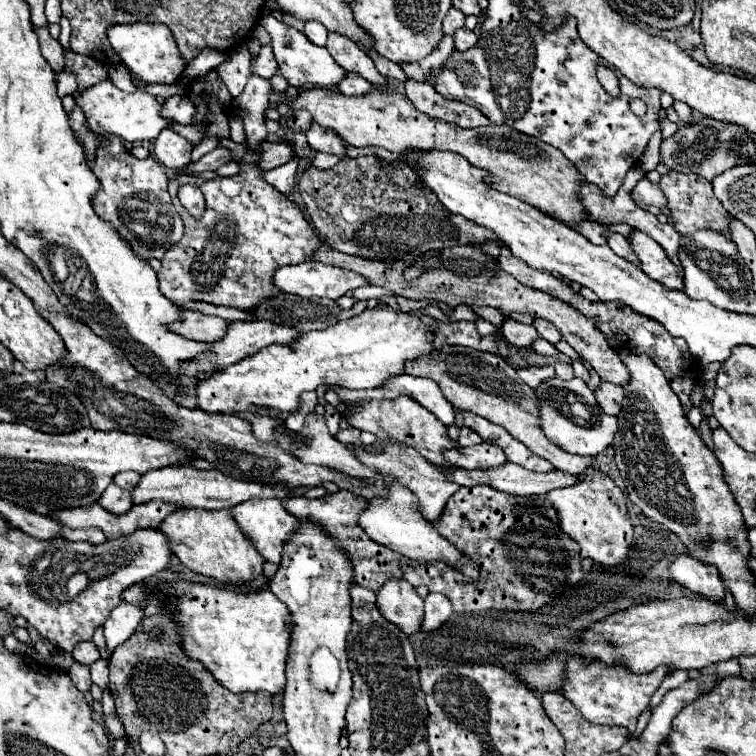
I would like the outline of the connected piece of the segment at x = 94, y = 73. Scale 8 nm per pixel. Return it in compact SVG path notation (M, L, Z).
M64 50L64 66L76 76L78 94L80 94L80 90L88 90L86 86L94 86L96 82L102 82L104 78L108 78L108 68L102 62L90 58L90 56L74 54L70 50Z

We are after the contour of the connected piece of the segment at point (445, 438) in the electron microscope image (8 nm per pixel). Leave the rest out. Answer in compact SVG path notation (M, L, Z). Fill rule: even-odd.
M400 396L396 400L370 400L366 406L358 408L356 414L348 416L350 426L362 430L362 432L372 432L380 440L392 440L392 442L404 442L412 448L416 448L424 458L428 458L434 466L440 466L442 470L454 470L450 462L442 456L444 450L452 450L452 446L458 446L450 436L446 426L434 416L428 414L426 408L422 408L418 402L414 402L408 396Z

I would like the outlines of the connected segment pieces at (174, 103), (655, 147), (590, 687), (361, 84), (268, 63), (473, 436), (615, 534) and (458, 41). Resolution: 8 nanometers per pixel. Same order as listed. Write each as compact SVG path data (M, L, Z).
M172 96L162 106L162 116L178 124L192 124L196 106L190 104L188 96Z
M658 130L658 134L652 134L650 144L648 144L648 148L644 150L644 154L642 154L640 168L654 170L654 168L660 164L660 144L662 144L662 134L660 134L660 130Z
M578 656L568 660L568 684L564 686L564 696L582 712L582 716L592 724L624 726L634 734L638 716L648 706L652 694L658 690L660 680L670 674L668 668L660 666L652 674L632 674L624 666L602 666L600 662L586 662Z
M350 72L340 84L338 90L346 96L360 96L360 94L368 94L368 90L376 90L368 80L364 80L360 74Z
M262 46L260 54L256 56L256 64L252 66L250 72L260 76L260 78L272 78L276 70L278 70L278 64L276 64L276 58L272 54L272 48L270 46Z
M460 428L460 436L458 436L458 444L462 446L462 448L466 448L466 446L476 446L476 444L480 444L482 442L482 438L474 432L474 430L468 430L468 428Z
M588 468L582 476L584 480L570 488L548 492L546 500L558 510L564 534L578 542L582 558L592 558L606 568L624 566L626 558L630 556L630 548L634 546L634 530L626 510L626 498L614 480L610 480L604 472Z
M460 28L454 32L454 48L456 50L468 50L470 46L476 46L476 42L478 42L476 34L468 28Z

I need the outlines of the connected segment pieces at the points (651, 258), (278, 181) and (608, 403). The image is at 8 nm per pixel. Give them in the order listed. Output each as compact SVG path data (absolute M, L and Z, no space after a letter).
M634 232L630 238L632 250L636 252L640 260L640 268L644 274L648 274L652 280L660 282L668 290L682 290L684 288L684 274L676 264L660 250L660 246L644 232Z
M298 158L290 160L284 166L278 166L278 168L270 170L270 172L264 172L264 178L276 190L280 190L282 194L290 196L290 192L294 190L294 184L296 184L296 170L298 170Z
M602 382L600 388L596 390L596 400L600 404L600 408L606 412L606 414L612 414L616 416L622 408L622 400L624 400L624 392L620 386L614 386L610 382Z

